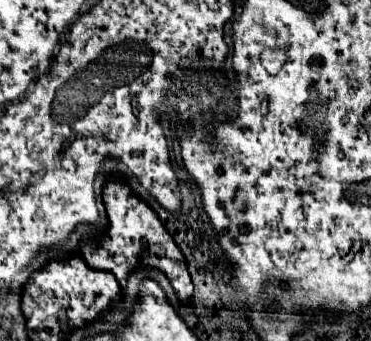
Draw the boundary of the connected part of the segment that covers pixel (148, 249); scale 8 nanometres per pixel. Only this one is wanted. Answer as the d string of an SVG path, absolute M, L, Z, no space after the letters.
M110 179L106 183L106 187L104 187L104 205L106 205L106 211L108 211L110 227L108 227L106 237L100 243L82 245L80 253L82 253L84 261L86 261L86 265L96 269L96 271L114 273L118 283L122 285L122 289L126 289L128 277L140 265L158 269L168 277L168 281L172 283L178 299L188 301L192 297L192 293L194 293L194 285L190 281L184 255L176 247L170 233L164 229L164 225L160 223L156 213L144 201L140 201L126 185L122 185L122 183L114 181L114 179Z

